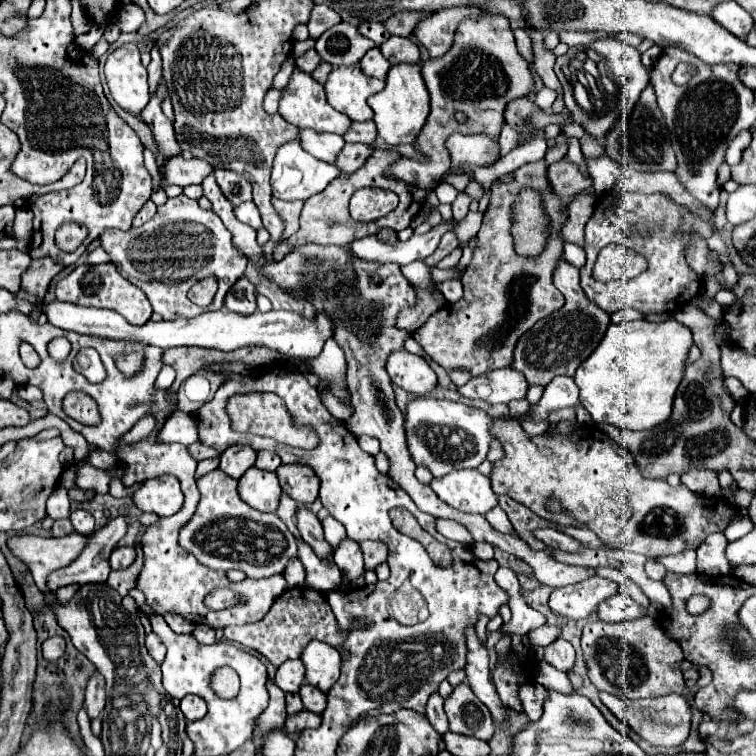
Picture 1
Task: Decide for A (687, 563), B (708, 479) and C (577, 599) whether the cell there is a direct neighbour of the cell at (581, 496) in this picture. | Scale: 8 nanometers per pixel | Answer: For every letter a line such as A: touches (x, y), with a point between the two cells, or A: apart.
A: touches (676, 553)
B: touches (698, 493)
C: apart

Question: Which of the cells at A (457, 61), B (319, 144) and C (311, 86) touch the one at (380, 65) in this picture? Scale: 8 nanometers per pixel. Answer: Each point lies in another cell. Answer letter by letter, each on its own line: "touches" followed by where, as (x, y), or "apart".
A: apart
B: apart
C: apart

